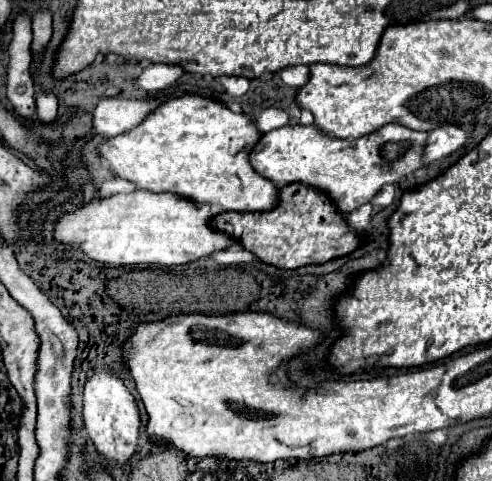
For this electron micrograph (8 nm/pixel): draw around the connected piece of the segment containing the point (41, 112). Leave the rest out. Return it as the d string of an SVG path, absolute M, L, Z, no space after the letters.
M40 92L36 96L36 116L40 124L44 126L54 124L56 110L58 110L58 98L52 92Z

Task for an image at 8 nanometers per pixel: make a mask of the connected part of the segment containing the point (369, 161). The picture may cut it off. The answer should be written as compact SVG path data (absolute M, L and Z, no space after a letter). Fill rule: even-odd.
M386 124L356 140L336 140L312 126L282 126L260 136L250 152L250 166L276 186L300 182L328 194L330 202L348 214L370 202L384 184L400 182L422 166L422 150L428 132L416 132L400 124Z

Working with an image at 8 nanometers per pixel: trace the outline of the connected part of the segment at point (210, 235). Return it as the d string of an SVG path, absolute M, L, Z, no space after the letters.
M136 190L108 198L94 198L70 212L64 212L54 224L54 242L76 246L88 258L112 266L178 266L206 258L208 254L234 244L230 236L208 228L208 220L212 216L214 212L208 204L194 204L186 198L178 198L176 194Z

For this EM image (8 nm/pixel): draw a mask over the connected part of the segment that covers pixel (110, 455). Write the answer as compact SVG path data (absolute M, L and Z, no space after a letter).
M94 374L84 386L84 424L90 442L100 452L100 458L124 464L136 450L140 416L134 396L128 392L124 382L116 374Z

